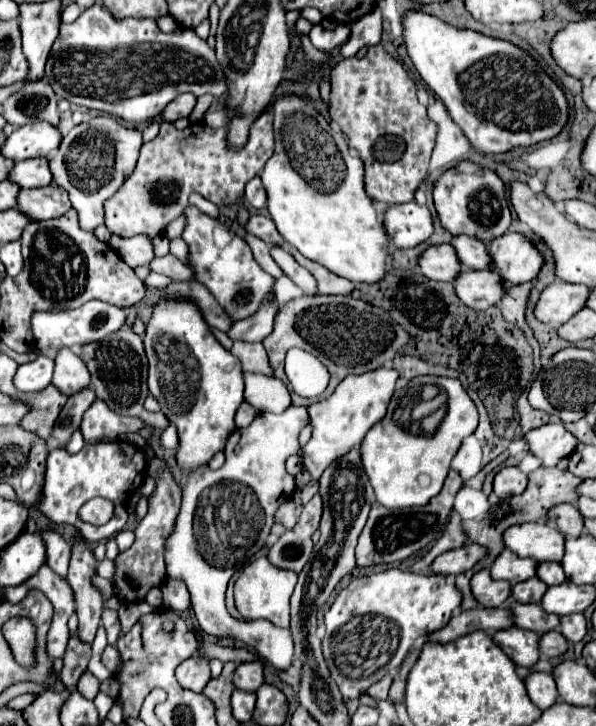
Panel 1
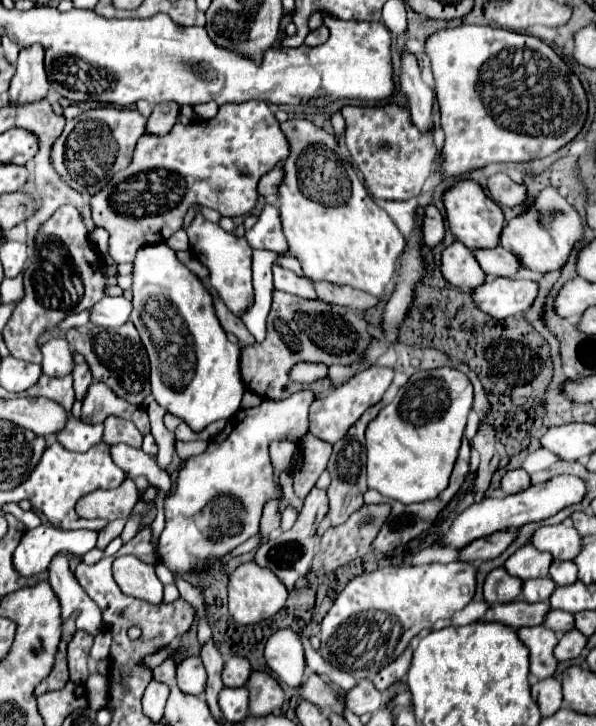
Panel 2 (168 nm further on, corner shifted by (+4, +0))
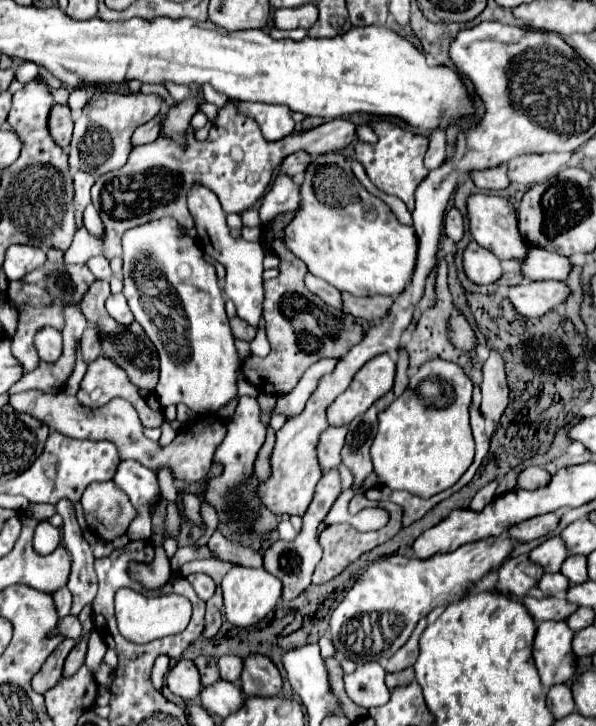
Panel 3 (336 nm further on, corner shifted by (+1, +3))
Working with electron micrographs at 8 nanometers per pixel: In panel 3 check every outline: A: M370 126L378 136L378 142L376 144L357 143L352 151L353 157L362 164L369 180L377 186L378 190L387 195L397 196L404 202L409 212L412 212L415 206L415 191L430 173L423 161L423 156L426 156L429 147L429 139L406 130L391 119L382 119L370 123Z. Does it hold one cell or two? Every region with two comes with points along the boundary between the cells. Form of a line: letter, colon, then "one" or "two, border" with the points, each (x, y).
A: one

